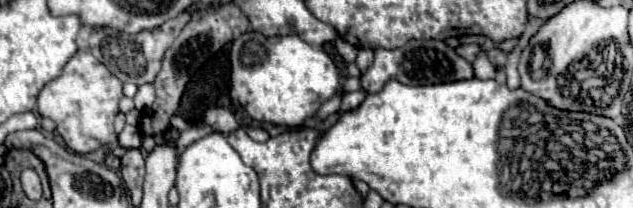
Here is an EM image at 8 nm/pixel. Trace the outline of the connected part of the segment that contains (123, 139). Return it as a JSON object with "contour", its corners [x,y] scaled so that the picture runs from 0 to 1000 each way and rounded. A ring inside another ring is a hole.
{"contour":[[[199,601],[193,620],[193,639],[186,649],[186,697],[196,707],[196,716],[205,716],[205,707],[215,707],[221,716],[221,639],[212,601]]]}

